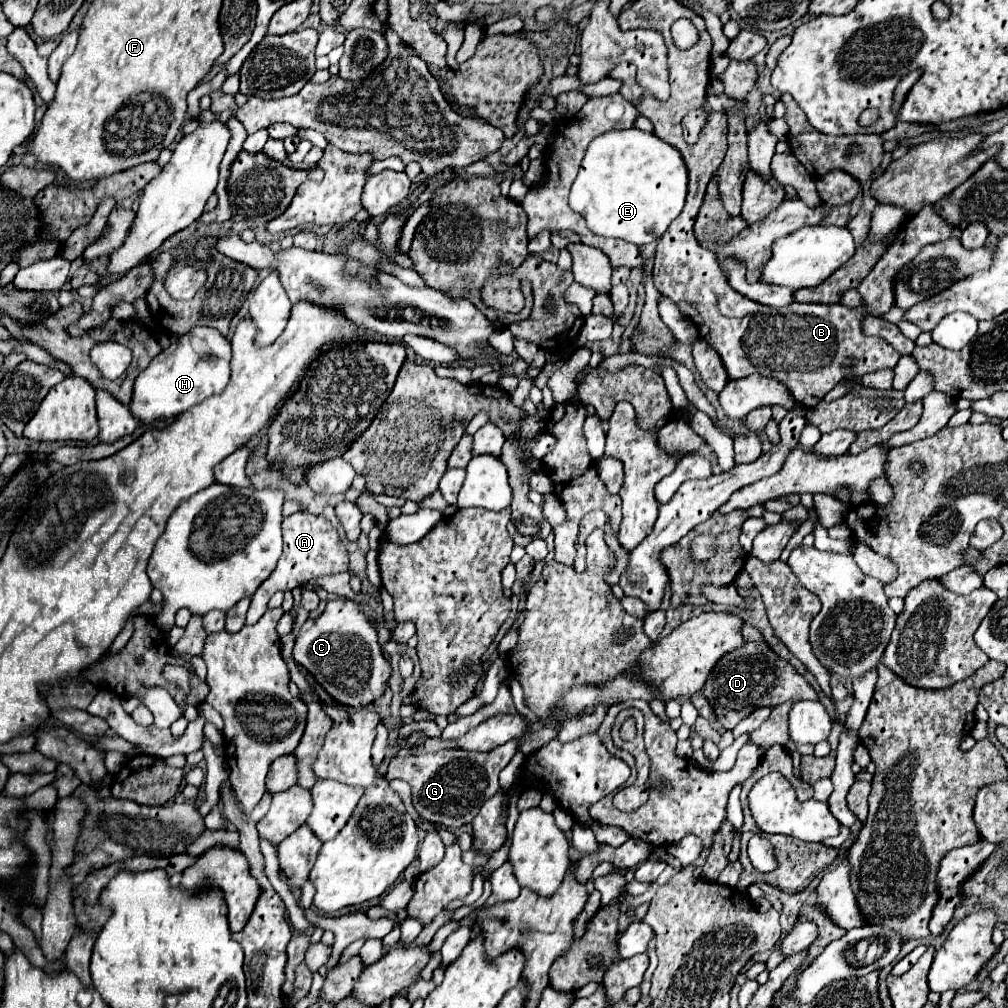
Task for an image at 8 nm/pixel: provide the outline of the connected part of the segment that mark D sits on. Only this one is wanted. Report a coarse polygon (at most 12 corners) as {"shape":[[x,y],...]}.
{"shape":[[746,625],[704,693],[726,729],[760,707],[818,699]]}

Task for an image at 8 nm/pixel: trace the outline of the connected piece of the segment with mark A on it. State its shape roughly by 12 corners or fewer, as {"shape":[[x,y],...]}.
{"shape":[[324,517],[284,519],[284,553],[252,595],[246,623],[276,591],[348,569],[348,551]]}

